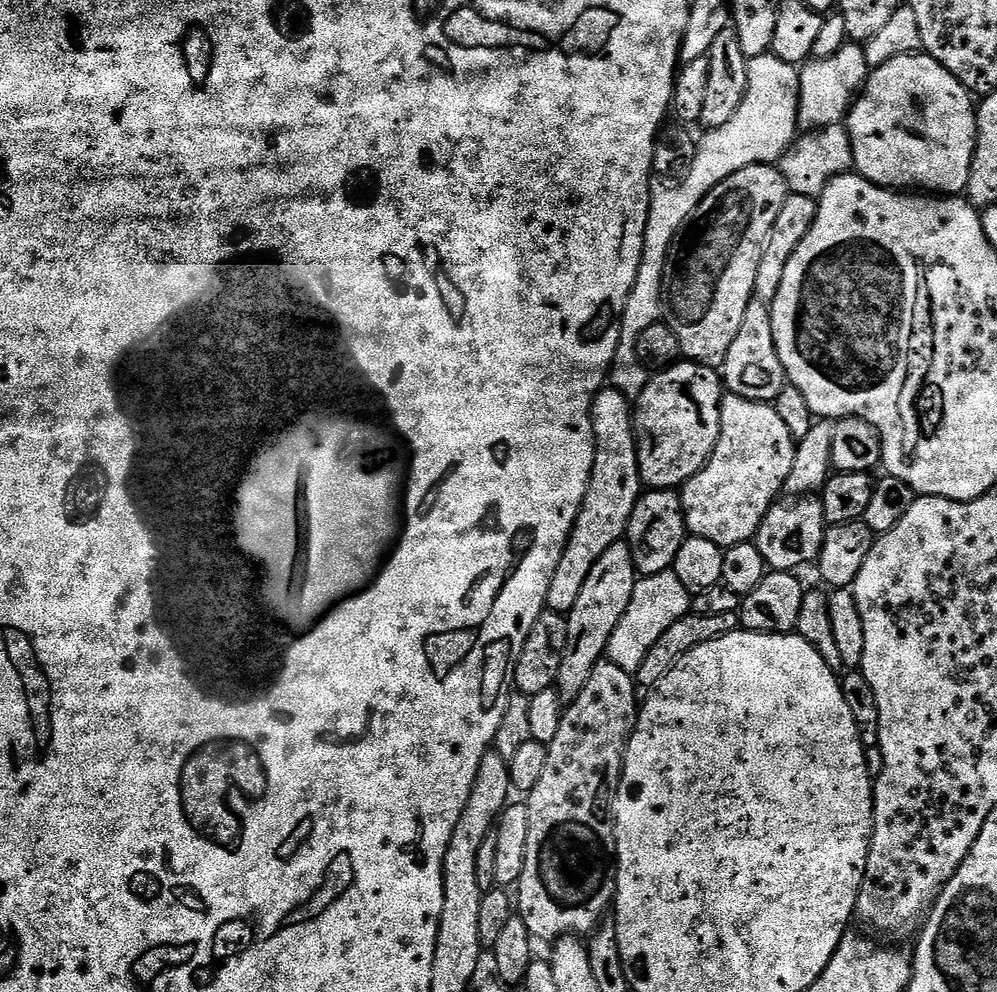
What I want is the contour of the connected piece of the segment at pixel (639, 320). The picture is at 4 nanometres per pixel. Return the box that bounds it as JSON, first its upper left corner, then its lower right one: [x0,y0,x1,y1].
[610,54,800,398]

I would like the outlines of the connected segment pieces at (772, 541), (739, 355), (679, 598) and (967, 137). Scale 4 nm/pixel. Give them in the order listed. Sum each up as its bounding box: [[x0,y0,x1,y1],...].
[[754,495,825,573],[722,298,786,402],[607,572,690,674],[846,54,977,194]]

